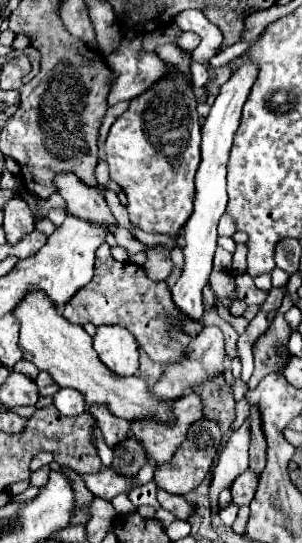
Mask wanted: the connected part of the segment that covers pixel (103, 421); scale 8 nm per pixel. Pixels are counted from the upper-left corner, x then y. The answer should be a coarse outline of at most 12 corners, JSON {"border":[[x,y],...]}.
{"border":[[91,405],[105,443],[113,449],[129,437],[129,423],[105,405]]}

